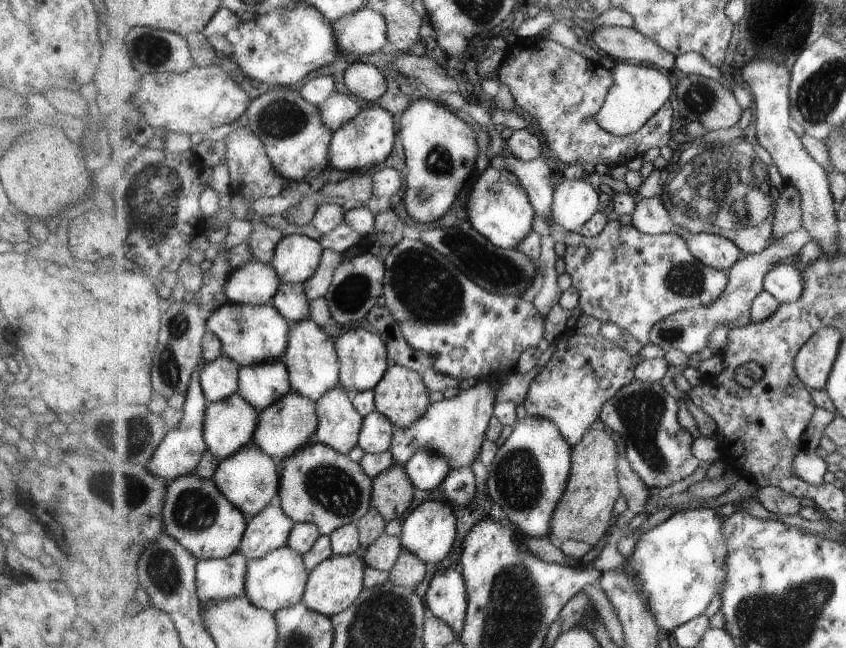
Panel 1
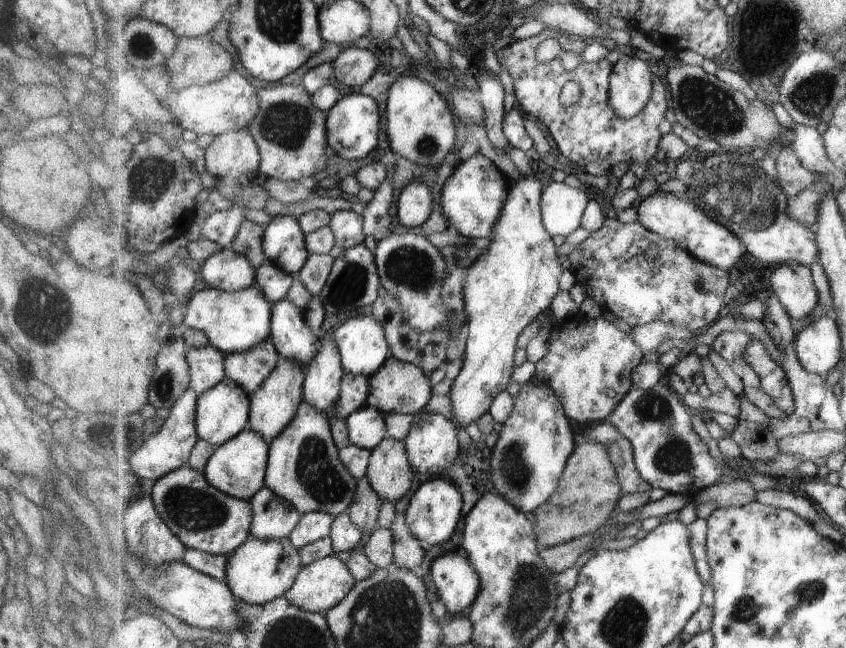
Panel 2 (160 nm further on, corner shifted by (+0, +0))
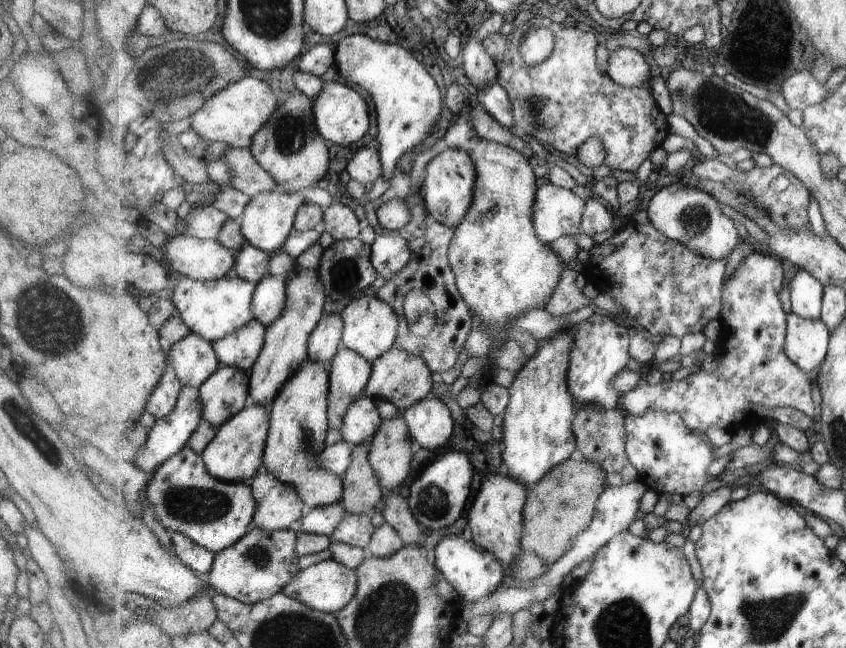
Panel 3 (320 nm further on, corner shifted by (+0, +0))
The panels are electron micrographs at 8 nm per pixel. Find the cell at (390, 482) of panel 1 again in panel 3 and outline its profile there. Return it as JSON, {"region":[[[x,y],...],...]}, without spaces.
{"region":[[[404,412],[398,417],[384,419],[377,434],[369,442],[369,457],[371,466],[378,475],[380,484],[385,493],[399,489],[399,486],[409,478],[411,474],[411,462],[413,462],[413,442],[410,428],[408,427]]]}

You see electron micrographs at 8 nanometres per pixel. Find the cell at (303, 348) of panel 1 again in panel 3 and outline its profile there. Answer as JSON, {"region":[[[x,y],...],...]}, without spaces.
{"region":[[[277,275],[262,278],[254,292],[254,313],[265,325],[271,324],[283,312],[287,300],[286,280]]]}

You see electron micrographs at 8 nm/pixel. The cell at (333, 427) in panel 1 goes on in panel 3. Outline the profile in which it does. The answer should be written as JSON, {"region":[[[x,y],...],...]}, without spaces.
{"region":[[[324,312],[318,327],[311,333],[308,354],[317,360],[325,361],[331,369],[331,361],[344,346],[342,336],[344,320],[342,313]]]}

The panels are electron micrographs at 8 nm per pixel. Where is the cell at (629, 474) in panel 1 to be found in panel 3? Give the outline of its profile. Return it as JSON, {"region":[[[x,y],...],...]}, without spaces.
{"region":[[[585,405],[577,407],[572,422],[573,434],[577,439],[578,450],[587,461],[593,461],[606,470],[606,486],[618,487],[639,479],[635,465],[629,460],[626,451],[626,416],[622,407],[608,409],[599,405]]]}

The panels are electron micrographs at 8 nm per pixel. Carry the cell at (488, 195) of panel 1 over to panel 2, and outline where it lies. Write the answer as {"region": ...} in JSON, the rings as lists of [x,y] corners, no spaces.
{"region":[[[474,154],[455,169],[442,188],[440,209],[459,234],[467,238],[492,238],[494,226],[506,206],[510,190],[507,176],[491,160]]]}

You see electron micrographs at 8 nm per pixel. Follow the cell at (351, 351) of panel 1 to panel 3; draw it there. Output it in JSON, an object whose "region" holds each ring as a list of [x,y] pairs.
{"region":[[[370,291],[368,296],[355,297],[341,313],[344,320],[342,342],[345,347],[358,352],[372,363],[394,348],[400,320],[391,303],[382,299],[377,292]]]}

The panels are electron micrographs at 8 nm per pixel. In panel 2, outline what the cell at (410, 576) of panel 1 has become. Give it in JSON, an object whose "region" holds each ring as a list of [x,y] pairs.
{"region":[[[405,512],[395,516],[390,529],[394,534],[394,562],[399,566],[419,570],[425,558],[426,546],[412,533]]]}

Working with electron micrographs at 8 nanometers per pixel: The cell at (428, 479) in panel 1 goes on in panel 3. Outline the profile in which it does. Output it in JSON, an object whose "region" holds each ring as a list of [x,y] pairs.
{"region":[[[429,396],[404,411],[408,427],[417,446],[439,450],[450,446],[455,419],[443,399]]]}

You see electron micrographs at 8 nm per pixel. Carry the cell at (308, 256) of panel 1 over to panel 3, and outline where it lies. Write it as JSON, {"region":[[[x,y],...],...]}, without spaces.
{"region":[[[318,184],[309,188],[304,188],[296,193],[275,189],[274,191],[265,191],[251,197],[243,215],[240,217],[242,224],[242,233],[246,242],[264,250],[267,253],[276,253],[285,251],[284,244],[288,234],[294,229],[297,209],[307,203],[320,204],[328,207],[333,204],[335,198],[331,196],[327,189],[322,189]]]}

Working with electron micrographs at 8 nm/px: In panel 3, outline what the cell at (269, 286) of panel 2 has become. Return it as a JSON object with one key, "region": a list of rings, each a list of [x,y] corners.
{"region":[[[245,243],[235,254],[238,257],[233,270],[235,276],[258,284],[267,275],[273,275],[268,254],[264,250]]]}

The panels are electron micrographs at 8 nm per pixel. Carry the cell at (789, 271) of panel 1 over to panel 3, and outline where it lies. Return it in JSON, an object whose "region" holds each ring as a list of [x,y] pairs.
{"region":[[[801,270],[789,283],[791,310],[805,320],[821,321],[824,284],[810,272]]]}

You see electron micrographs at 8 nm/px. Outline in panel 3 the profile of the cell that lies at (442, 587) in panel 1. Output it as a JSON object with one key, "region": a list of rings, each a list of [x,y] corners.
{"region":[[[466,531],[459,534],[448,534],[435,546],[435,564],[441,574],[452,584],[455,596],[463,603],[474,603],[483,597],[493,595],[493,592],[503,584],[505,576],[504,562],[495,554],[480,547],[469,538]]]}

